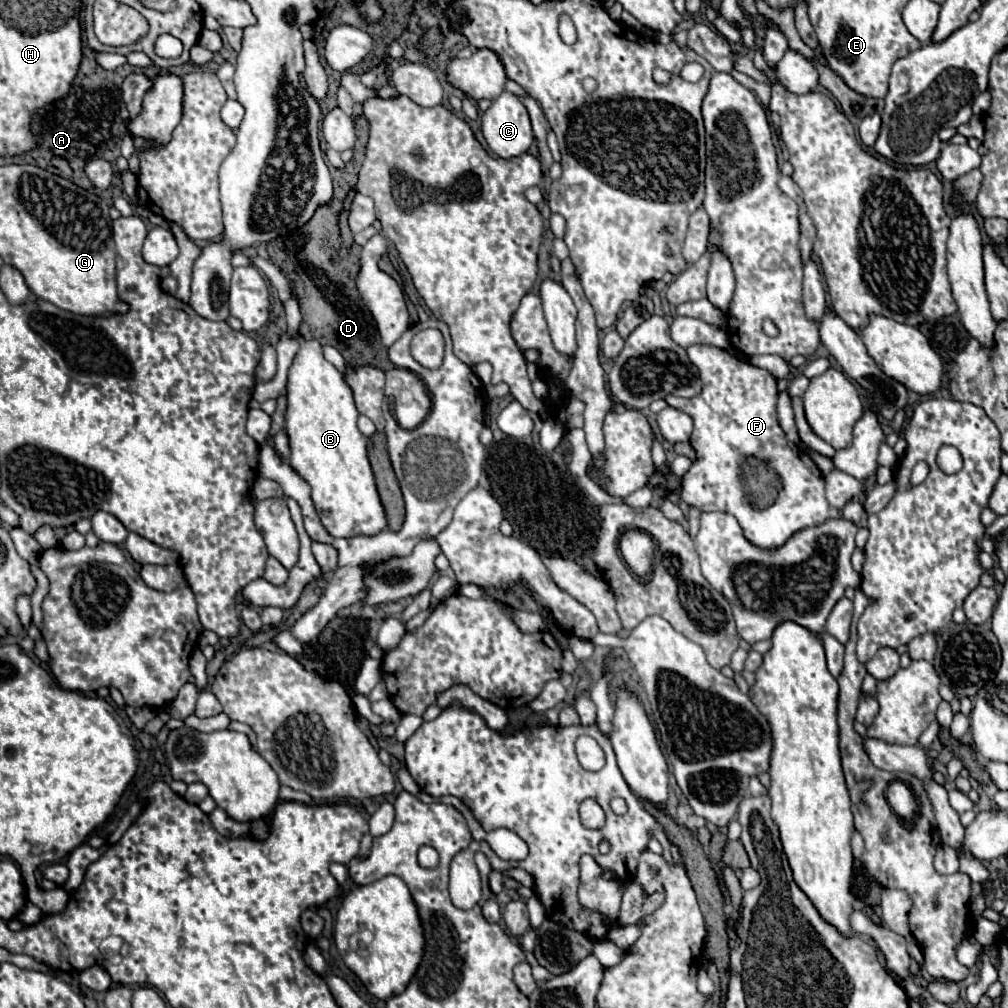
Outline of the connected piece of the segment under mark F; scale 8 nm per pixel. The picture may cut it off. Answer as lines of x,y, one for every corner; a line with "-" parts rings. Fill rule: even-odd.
693,344
687,348
687,354
699,370
703,390
693,398
665,398
669,406
693,418
693,434
689,442
697,458
683,476
683,502
695,506
699,512
733,514
743,528
745,538
763,550
777,550
777,546
783,546
797,534
797,530
803,530
805,526
821,526
829,518
837,518
839,510
829,506
825,498
825,482
819,468
805,452
799,452
795,444
787,442
785,432
777,422
775,404
779,390
775,376
717,346
-
745,456
755,456
755,460
743,462
739,472
739,462
-
757,458
767,458
769,464
-
741,482
753,508
747,504
747,494

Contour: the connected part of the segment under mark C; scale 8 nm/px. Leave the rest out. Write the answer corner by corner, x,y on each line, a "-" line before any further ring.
503,92
481,116
481,132
499,158
513,158
529,150
535,136
529,114
515,94

